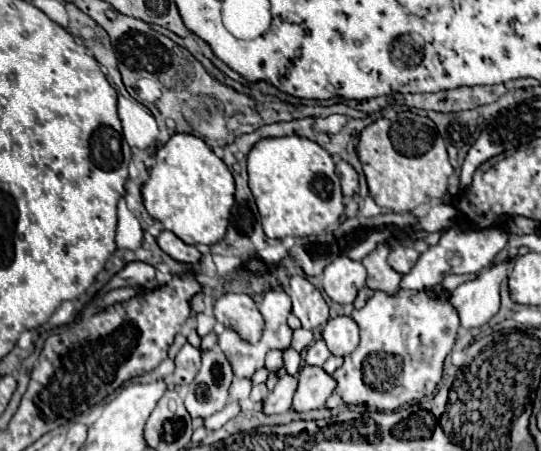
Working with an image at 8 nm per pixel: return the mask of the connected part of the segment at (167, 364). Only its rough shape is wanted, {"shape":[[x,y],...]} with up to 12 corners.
{"shape":[[166,358],[157,369],[138,377],[140,383],[165,379],[172,374],[175,363]]}

